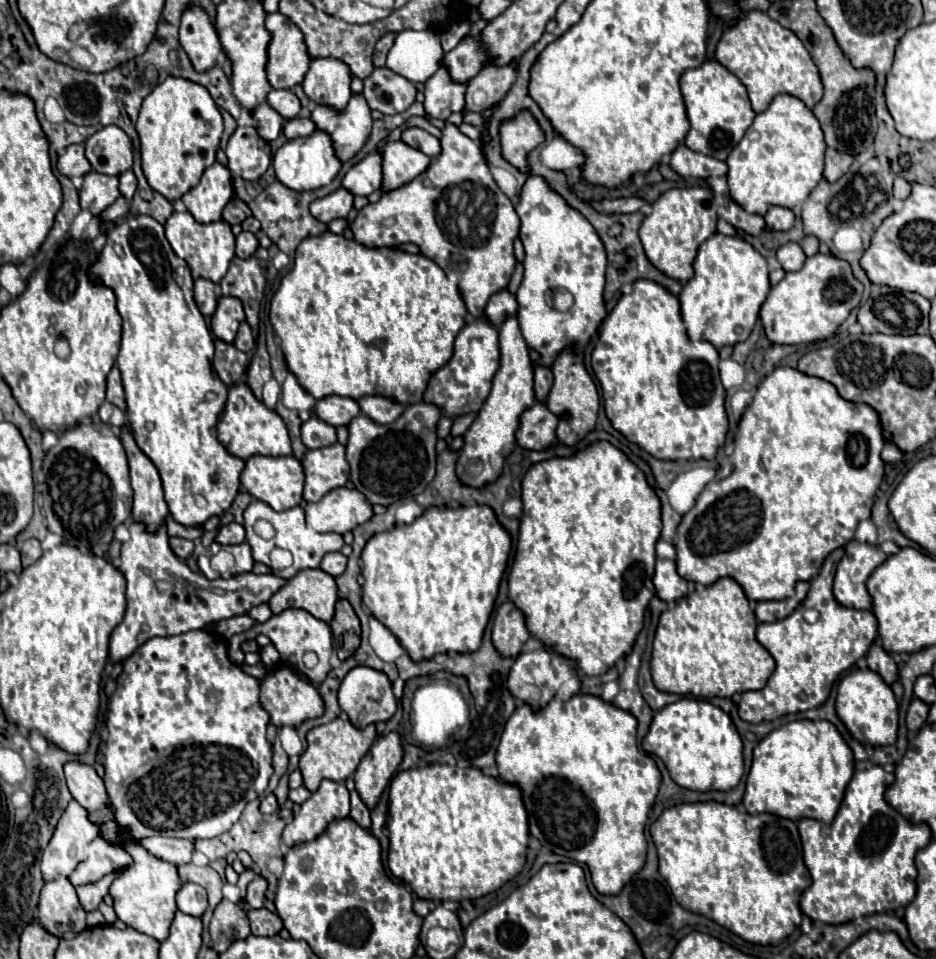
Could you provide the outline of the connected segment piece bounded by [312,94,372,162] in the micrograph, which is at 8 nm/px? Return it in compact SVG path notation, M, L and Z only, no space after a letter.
M352 94L342 110L318 104L312 112L312 120L320 130L326 130L332 136L336 156L342 162L350 160L364 146L372 128L370 108L366 100L362 100L362 94Z

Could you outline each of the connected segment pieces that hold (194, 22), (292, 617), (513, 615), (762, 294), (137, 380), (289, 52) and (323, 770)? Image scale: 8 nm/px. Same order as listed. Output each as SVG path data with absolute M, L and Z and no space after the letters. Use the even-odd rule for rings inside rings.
M190 4L182 12L180 44L198 72L212 68L222 54L222 44L218 40L208 12L196 4Z
M290 608L290 610L284 610L282 614L278 616L272 616L268 622L264 622L260 626L260 632L266 634L272 644L276 646L276 650L280 652L280 660L284 664L288 664L294 672L302 674L310 684L318 686L328 670L330 670L330 656L334 652L334 646L332 646L332 632L330 632L330 626L318 618L314 618L312 614L308 614L306 610L298 610L298 608ZM306 652L316 652L318 654L318 664L312 668L312 670L306 670L304 664L302 664L302 656Z
M506 600L496 610L496 618L494 618L492 642L496 650L502 656L518 656L528 638L530 632L526 628L526 618L522 610L512 600Z
M716 232L698 248L694 272L678 296L690 340L708 340L716 348L746 340L770 292L766 258L744 238Z
M126 216L124 220L130 220L130 222L120 222L116 224L108 236L106 236L106 246L100 254L100 260L90 268L90 276L94 278L96 274L96 280L100 280L102 284L106 284L108 288L114 290L116 294L116 306L118 306L118 312L122 316L122 346L120 346L120 354L118 354L118 368L120 368L120 374L122 374L122 382L124 382L124 392L126 392L126 416L128 416L128 424L132 428L132 434L136 438L136 444L138 448L152 460L152 464L158 468L160 472L160 478L162 478L162 486L164 486L164 494L168 494L168 510L172 514L172 518L178 522L178 524L184 524L184 526L194 526L194 524L204 524L210 516L222 516L230 504L234 502L236 494L240 492L240 472L244 470L244 462L236 456L232 456L222 444L220 440L216 438L216 422L218 422L218 416L224 408L224 402L226 402L226 384L222 384L222 380L218 380L218 374L214 372L212 368L212 356L214 356L214 340L210 336L210 330L206 326L206 320L202 316L202 312L198 310L196 306L196 300L194 300L194 290L192 290L192 276L190 276L190 268L188 264L178 258L174 254L174 250L170 248L166 236L164 236L164 226L160 222L156 222L154 218L150 216Z
M282 12L268 14L266 28L272 32L266 66L272 88L292 88L302 84L310 68L310 54L306 52L302 30L286 20Z
M336 718L328 724L320 724L320 726L312 728L306 736L308 748L300 756L300 772L304 776L304 786L310 792L316 792L318 786L320 786L320 780L324 780L324 778L342 782L348 776L352 776L354 770L358 768L362 756L372 746L374 738L376 738L376 726L374 724L360 730L360 728L354 728L348 718Z

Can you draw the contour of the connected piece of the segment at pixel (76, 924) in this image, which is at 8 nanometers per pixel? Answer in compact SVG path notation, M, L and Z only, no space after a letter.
M58 876L58 880L44 884L38 904L38 920L56 936L64 932L78 934L86 928L86 912L80 906L76 890L68 878Z

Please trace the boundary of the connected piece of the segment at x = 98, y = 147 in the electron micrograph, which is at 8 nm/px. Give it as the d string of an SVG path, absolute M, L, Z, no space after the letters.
M106 126L86 140L86 158L96 172L120 176L132 168L132 140L122 128Z

